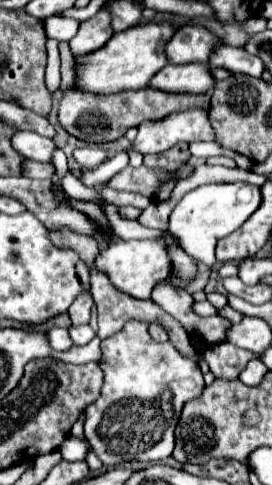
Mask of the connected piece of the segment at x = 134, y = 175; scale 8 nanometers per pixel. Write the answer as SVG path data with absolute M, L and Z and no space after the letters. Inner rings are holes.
M183 163L175 171L163 169L163 167L145 167L145 165L141 165L137 169L125 167L117 175L113 175L105 185L111 189L117 189L117 191L135 191L135 193L141 193L141 195L153 199L163 183L167 183L171 179L181 181L181 179L189 177L191 173L193 173L193 165L189 165L189 163Z

